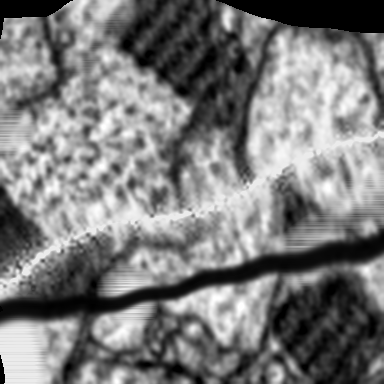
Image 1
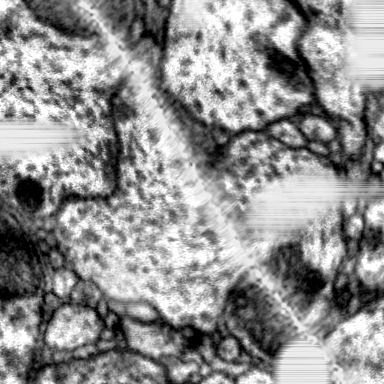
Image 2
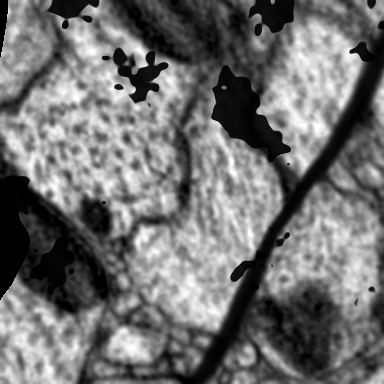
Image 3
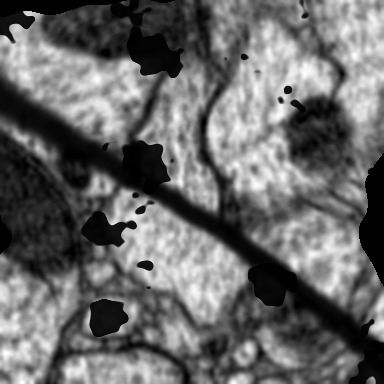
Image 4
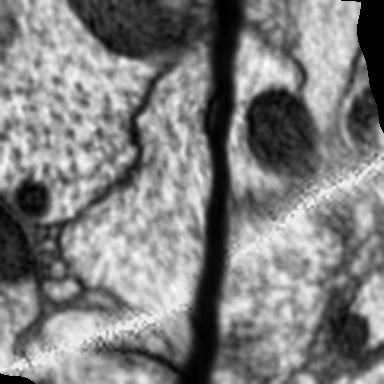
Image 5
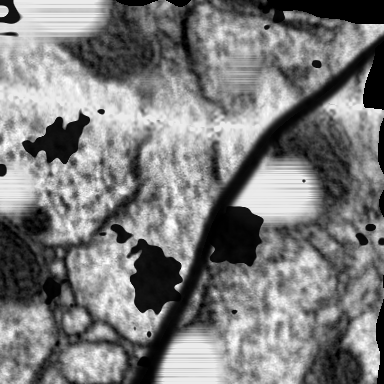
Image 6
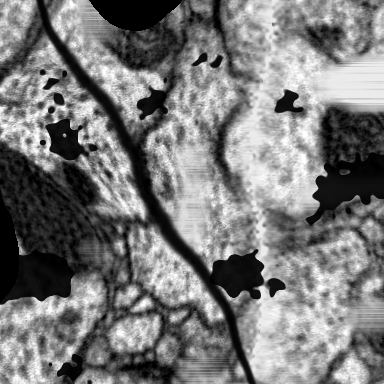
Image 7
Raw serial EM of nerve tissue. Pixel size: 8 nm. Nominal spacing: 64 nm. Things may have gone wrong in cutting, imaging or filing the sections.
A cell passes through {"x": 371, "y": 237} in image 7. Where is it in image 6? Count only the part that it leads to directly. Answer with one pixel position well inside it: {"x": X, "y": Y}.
{"x": 324, "y": 242}

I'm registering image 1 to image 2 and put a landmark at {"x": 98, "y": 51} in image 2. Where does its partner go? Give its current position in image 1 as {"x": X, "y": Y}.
{"x": 167, "y": 97}

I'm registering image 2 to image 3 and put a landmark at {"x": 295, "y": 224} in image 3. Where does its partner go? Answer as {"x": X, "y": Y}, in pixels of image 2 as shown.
{"x": 254, "y": 187}

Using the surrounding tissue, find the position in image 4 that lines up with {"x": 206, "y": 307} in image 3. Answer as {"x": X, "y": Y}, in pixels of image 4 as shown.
{"x": 170, "y": 272}

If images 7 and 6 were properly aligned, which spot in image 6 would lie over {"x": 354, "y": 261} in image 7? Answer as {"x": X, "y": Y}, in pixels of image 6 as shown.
{"x": 313, "y": 286}

